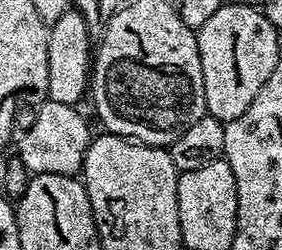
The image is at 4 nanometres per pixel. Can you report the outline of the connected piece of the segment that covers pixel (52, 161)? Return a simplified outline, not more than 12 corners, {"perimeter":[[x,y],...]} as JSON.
{"perimeter":[[49,98],[18,139],[35,175],[77,176],[92,138],[77,106]]}

